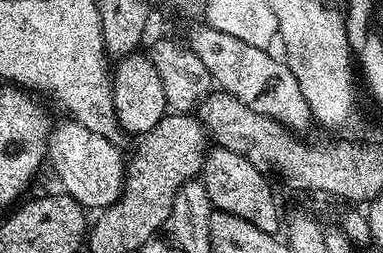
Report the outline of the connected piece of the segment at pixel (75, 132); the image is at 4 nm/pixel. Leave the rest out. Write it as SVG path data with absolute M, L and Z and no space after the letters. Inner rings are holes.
M64 119L52 126L49 131L47 161L57 172L66 194L76 199L86 211L100 211L113 205L121 197L121 188L125 185L126 158L121 158L118 146L112 141L87 131L83 123ZM93 209L93 210L92 210Z

